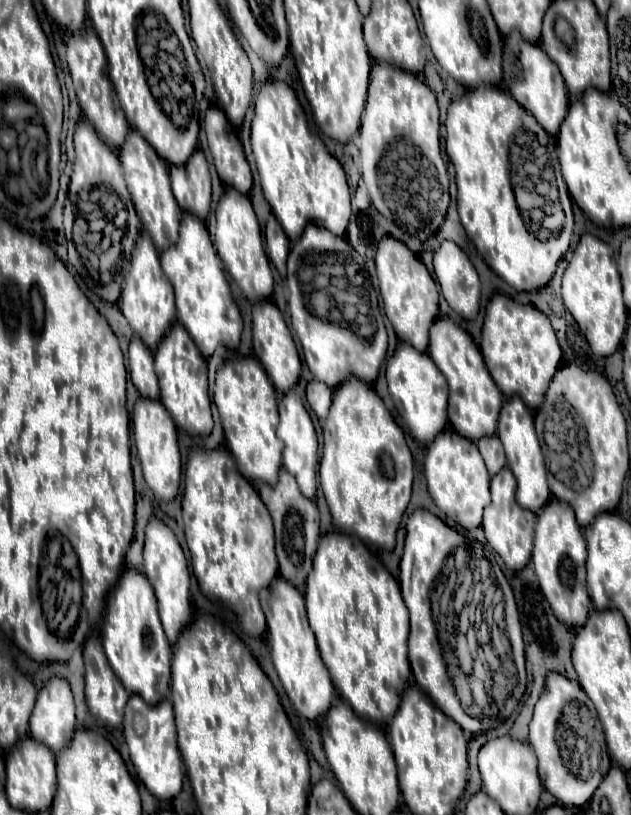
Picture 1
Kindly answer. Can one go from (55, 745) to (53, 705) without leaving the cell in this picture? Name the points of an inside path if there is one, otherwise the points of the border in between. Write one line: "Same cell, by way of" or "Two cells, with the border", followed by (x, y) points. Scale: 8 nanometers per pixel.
Same cell, by way of (55, 725)

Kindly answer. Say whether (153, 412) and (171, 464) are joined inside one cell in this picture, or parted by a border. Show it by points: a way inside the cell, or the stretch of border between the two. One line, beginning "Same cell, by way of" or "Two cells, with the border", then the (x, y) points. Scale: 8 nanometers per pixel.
Same cell, by way of (159, 457)

